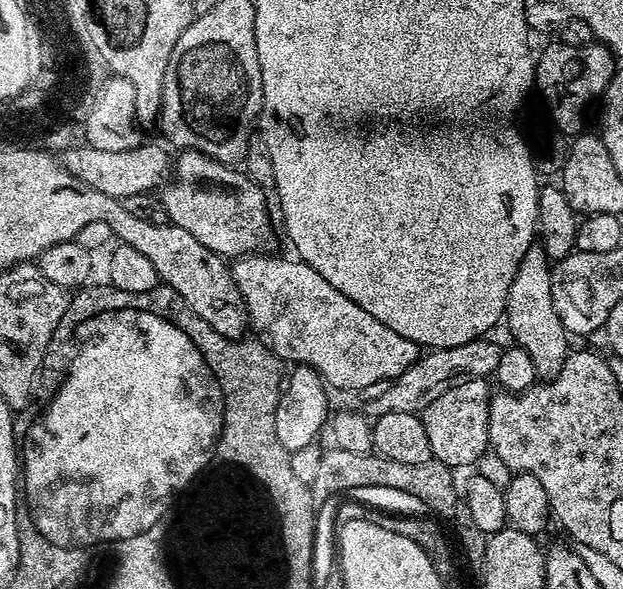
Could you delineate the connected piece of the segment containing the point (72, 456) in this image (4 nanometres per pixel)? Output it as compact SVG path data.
M126 310L123 313L104 314L101 318L95 318L93 322L82 326L81 331L81 336L84 338L82 344L84 354L78 361L79 366L74 368L74 374L71 374L70 380L58 395L49 415L39 418L31 428L29 437L24 442L24 453L20 458L20 478L24 483L25 501L26 498L30 501L30 507L28 507L30 518L36 520L45 529L45 534L54 539L54 542L65 544L90 542L97 538L125 537L128 539L144 533L145 530L150 530L152 524L165 518L171 507L175 505L174 497L186 485L189 487L211 465L214 447L217 446L218 438L222 434L222 420L226 416L226 403L222 397L222 389L212 368L208 368L196 344L192 344L187 334L168 319L148 311Z

